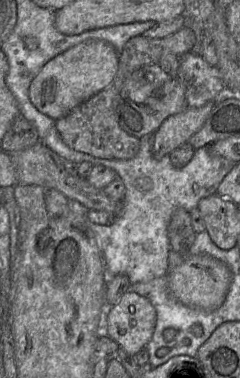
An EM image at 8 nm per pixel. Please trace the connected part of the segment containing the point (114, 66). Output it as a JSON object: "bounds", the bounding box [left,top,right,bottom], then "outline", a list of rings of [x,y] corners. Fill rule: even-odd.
{"bounds":[29,40,120,120],"outline":[[[103,40],[79,43],[49,60],[32,80],[29,98],[35,108],[58,120],[96,93],[107,88],[114,80],[119,66],[120,53]]]}

